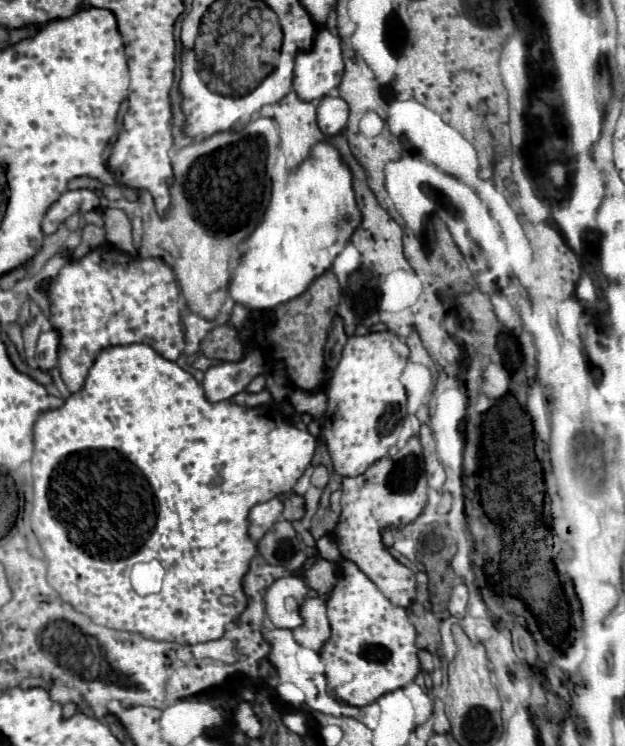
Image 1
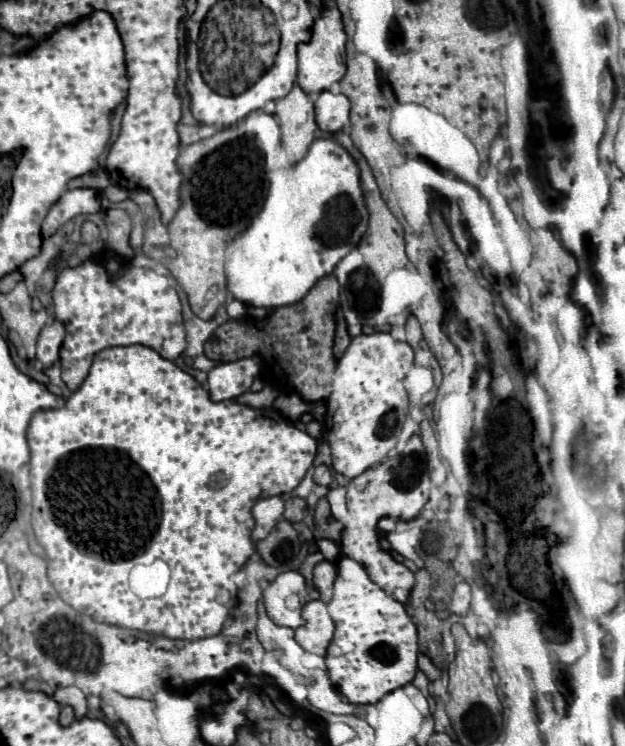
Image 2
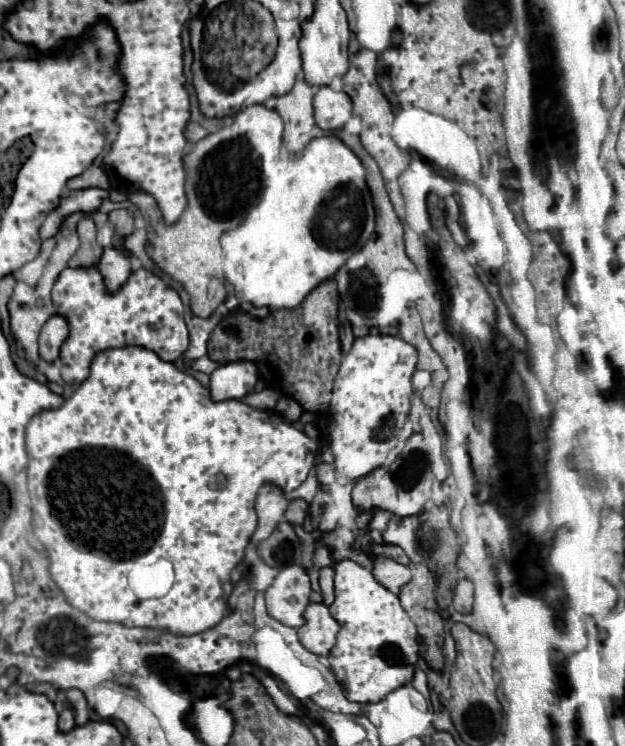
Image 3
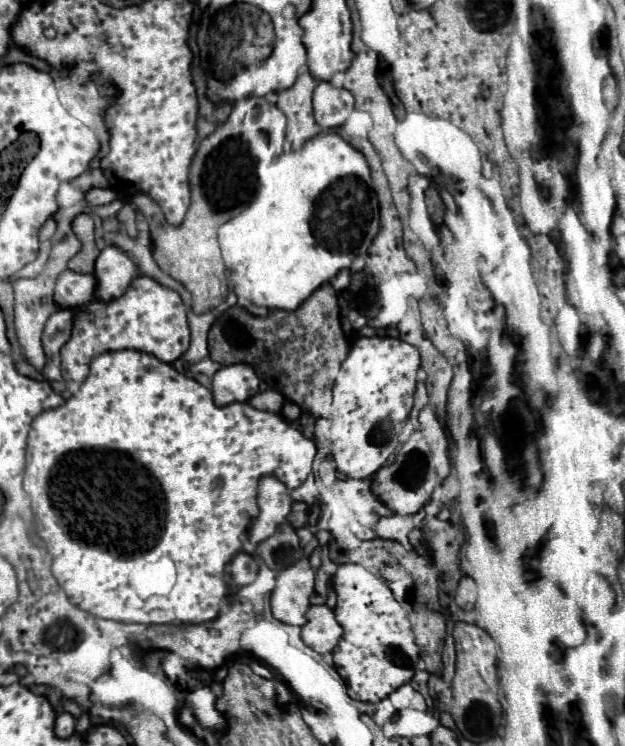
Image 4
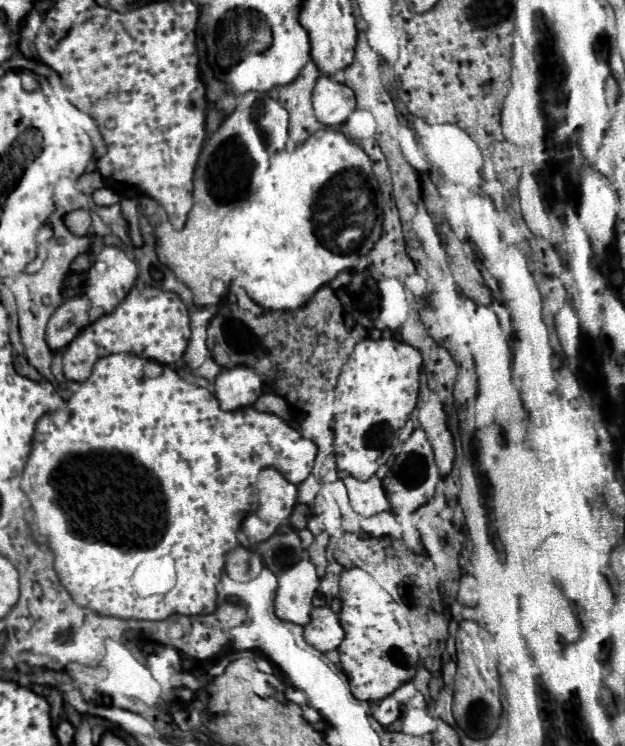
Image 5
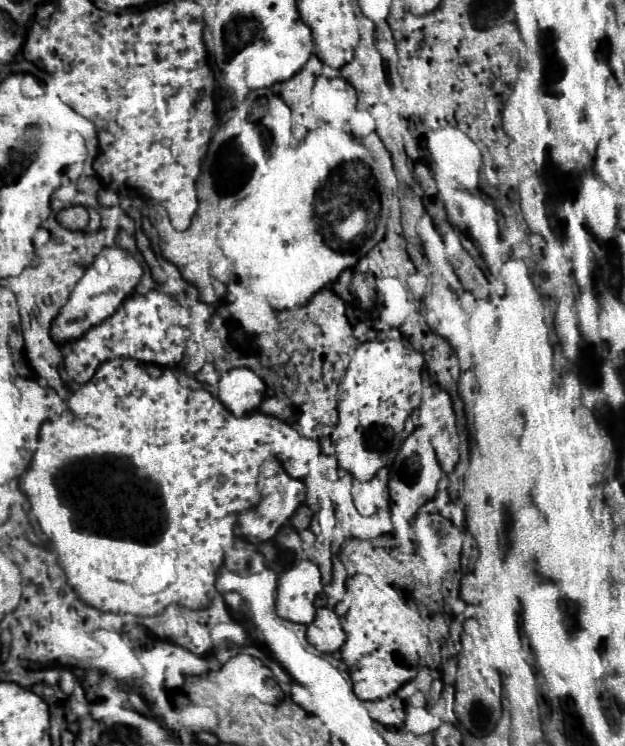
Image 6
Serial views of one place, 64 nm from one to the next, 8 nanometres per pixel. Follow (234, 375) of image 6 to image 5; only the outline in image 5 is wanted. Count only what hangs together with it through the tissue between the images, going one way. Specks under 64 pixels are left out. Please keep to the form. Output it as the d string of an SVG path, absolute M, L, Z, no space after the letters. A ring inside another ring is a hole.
M246 366L222 370L216 378L216 398L224 410L252 406L262 396L262 380Z

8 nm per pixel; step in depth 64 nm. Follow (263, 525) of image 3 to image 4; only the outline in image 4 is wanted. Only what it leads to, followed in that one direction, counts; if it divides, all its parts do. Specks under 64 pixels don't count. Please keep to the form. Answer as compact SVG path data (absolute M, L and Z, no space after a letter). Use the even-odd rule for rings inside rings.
M262 480L260 492L258 492L258 516L248 526L248 538L252 544L260 544L268 536L274 534L274 530L286 520L286 516L292 510L292 498L290 490L280 480Z

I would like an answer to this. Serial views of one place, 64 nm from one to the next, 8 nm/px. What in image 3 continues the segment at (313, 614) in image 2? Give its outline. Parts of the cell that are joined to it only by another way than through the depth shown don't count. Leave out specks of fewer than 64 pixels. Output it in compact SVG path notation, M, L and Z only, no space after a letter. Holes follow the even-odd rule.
M308 604L304 610L306 624L298 628L300 642L318 656L328 656L336 644L340 624L332 618L326 604Z

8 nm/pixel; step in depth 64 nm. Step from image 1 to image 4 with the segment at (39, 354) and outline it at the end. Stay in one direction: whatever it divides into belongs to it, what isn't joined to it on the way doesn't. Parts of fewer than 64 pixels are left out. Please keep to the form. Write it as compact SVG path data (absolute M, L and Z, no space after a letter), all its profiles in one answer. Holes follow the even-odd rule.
M60 308L48 318L44 334L42 334L46 356L54 356L60 352L60 348L72 336L72 328L74 328L74 312L70 308Z

